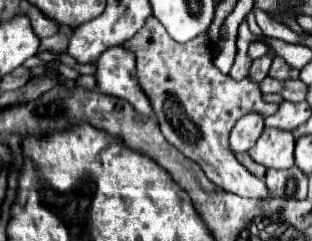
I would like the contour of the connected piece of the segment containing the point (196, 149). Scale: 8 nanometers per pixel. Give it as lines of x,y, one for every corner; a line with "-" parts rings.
150,17
124,47
136,53
138,83
154,107
166,141
188,159
194,159
216,187
250,199
268,199
270,191
266,183
244,169
228,151
228,137
242,115
258,113
268,117
278,111
278,103
266,103
256,81
234,81
230,75
220,73
208,55
212,43
206,33
182,45
170,39
156,17

